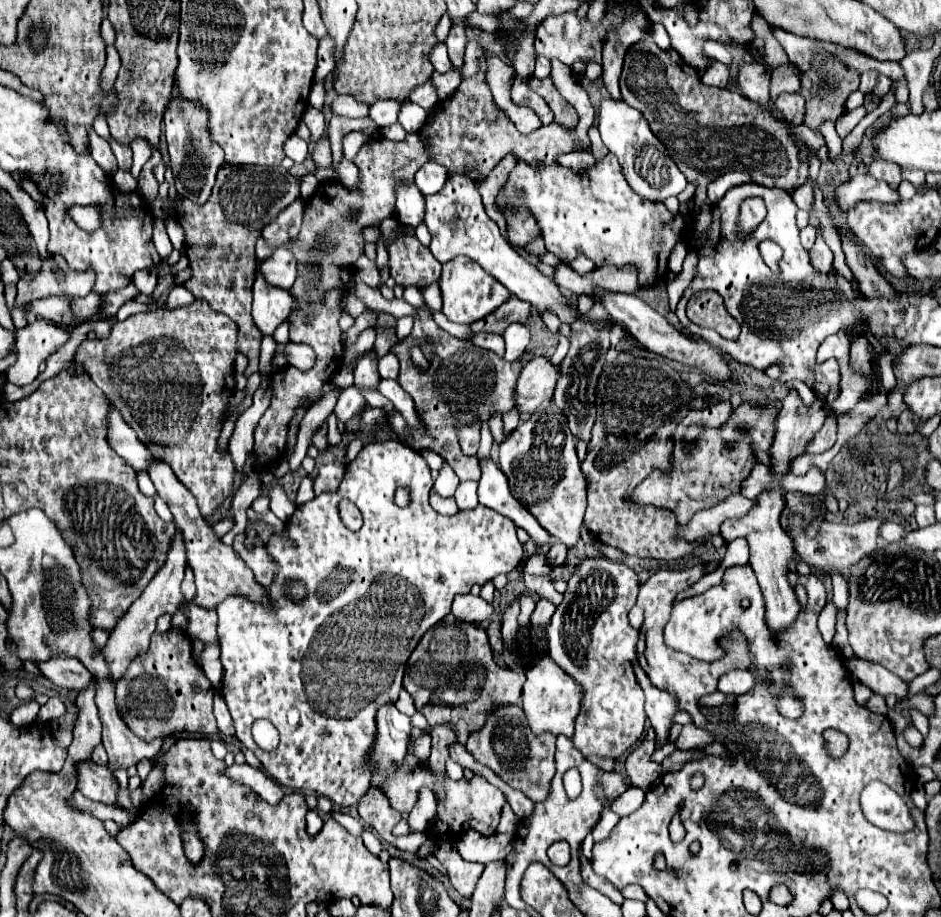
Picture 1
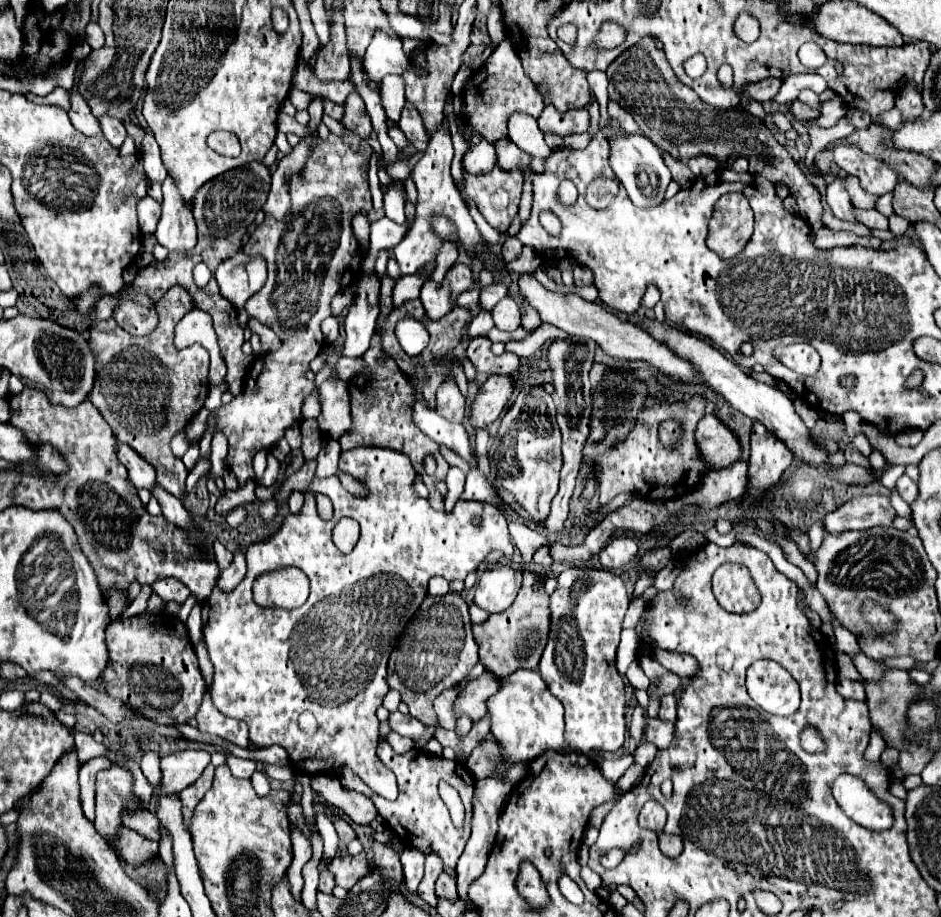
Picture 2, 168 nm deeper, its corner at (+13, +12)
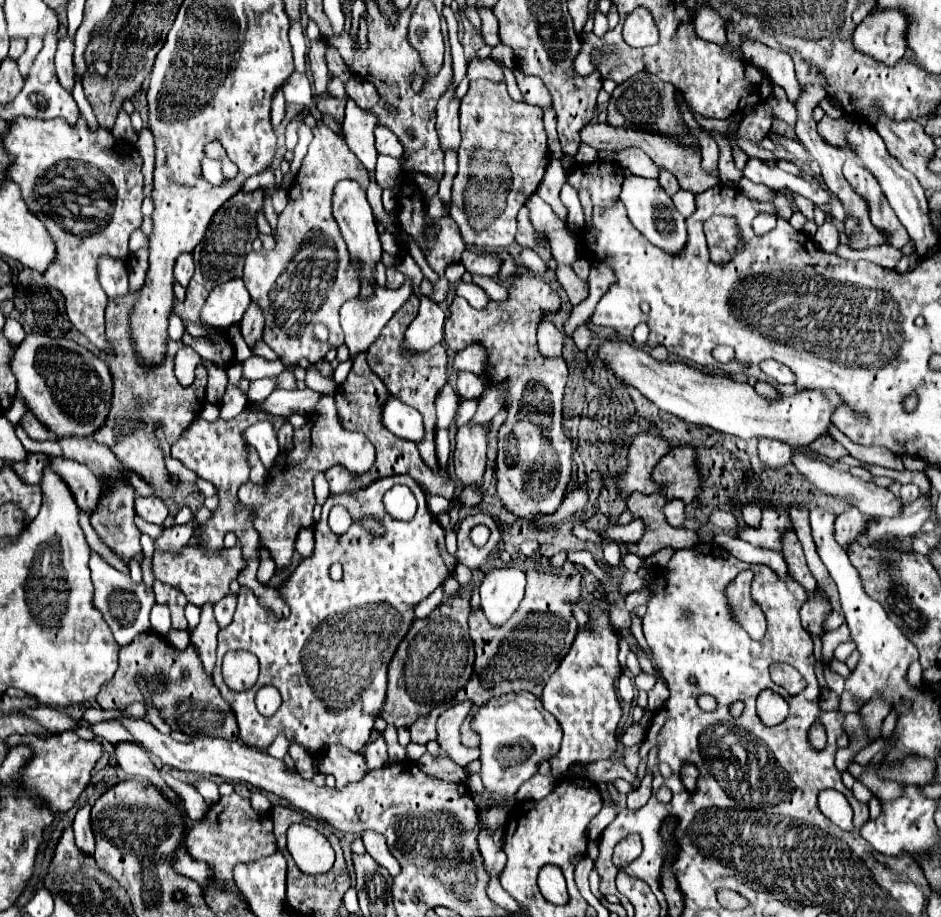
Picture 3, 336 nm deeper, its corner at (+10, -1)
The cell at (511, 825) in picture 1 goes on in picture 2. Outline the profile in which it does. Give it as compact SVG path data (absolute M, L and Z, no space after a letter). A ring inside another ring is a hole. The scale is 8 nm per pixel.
M447 593L443 597L427 595L389 657L389 677L387 677L389 687L401 693L401 699L409 705L409 713L413 717L417 717L425 725L435 727L435 739L443 747L451 747L453 751L461 751L463 755L469 755L473 747L487 735L489 715L475 721L465 737L457 737L455 731L447 731L439 727L433 701L441 691L453 689L459 681L467 679L477 659L479 659L477 643L471 633L467 603L457 593Z

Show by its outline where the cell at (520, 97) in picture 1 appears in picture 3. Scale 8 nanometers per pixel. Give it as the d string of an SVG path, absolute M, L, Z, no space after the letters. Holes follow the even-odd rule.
M474 80L460 106L460 132L462 144L458 148L460 166L452 184L452 208L450 216L458 224L466 246L476 248L508 248L516 234L516 214L526 200L538 190L546 166L550 162L546 132L542 124L542 108L526 102L514 102L506 90L506 84L490 80Z

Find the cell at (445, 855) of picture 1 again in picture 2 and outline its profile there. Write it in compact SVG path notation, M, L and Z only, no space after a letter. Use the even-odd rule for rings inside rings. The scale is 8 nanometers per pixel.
M445 871L439 875L437 885L435 885L435 893L437 897L445 897L445 899L457 899L457 891L455 891L455 873Z

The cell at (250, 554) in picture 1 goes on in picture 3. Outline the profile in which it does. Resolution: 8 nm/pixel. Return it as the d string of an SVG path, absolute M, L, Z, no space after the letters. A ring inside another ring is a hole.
M228 594L224 600L214 604L214 618L220 628L226 628L232 622L232 614L236 610L236 596Z

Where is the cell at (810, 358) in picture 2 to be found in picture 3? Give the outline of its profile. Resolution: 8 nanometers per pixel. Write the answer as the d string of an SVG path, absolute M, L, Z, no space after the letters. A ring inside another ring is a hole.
M762 360L762 362L760 362L760 370L762 370L766 376L774 378L776 382L780 382L780 384L790 384L790 382L794 380L792 370L786 368L784 364L776 362L776 360Z

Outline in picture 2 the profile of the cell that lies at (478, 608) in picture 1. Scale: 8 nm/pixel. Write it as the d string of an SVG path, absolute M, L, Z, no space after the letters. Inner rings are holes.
M433 577L433 579L429 581L429 595L441 597L441 595L445 595L445 593L449 593L449 583L447 583L443 577Z

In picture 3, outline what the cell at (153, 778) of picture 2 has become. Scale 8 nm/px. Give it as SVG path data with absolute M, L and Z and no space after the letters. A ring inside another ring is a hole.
M118 742L114 744L114 754L116 754L116 760L118 760L118 766L130 774L130 776L144 776L144 778L150 778L158 788L164 788L164 792L168 792L168 796L172 796L172 800L176 800L176 804L180 804L178 796L166 786L166 782L162 780L160 776L160 770L152 764L148 752L138 746L138 744L130 744L130 742Z

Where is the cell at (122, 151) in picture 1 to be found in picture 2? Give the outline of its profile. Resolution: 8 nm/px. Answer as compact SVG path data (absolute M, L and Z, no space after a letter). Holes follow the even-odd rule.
M71 91L71 111L69 111L69 119L71 119L73 127L77 127L77 131L81 131L81 133L89 133L89 135L101 135L103 133L97 117L91 113L89 105L75 91Z

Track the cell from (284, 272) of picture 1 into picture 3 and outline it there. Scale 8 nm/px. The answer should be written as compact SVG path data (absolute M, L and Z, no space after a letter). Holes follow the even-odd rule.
M228 280L214 286L214 290L208 294L206 304L200 310L200 322L204 326L230 328L232 324L238 324L242 320L242 314L250 302L252 300L242 280Z

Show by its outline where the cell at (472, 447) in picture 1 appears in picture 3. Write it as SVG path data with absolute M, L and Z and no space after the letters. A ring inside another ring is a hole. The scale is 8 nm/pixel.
M446 384L440 390L436 398L436 410L438 410L438 428L448 428L458 410L458 396L450 384Z

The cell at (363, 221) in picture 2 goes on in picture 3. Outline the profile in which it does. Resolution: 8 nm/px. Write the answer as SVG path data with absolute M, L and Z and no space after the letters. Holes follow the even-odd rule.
M348 99L342 124L344 140L371 176L375 174L376 158L378 158L374 148L374 132L372 132L374 126L376 126L376 116L365 110L357 110L356 103Z

